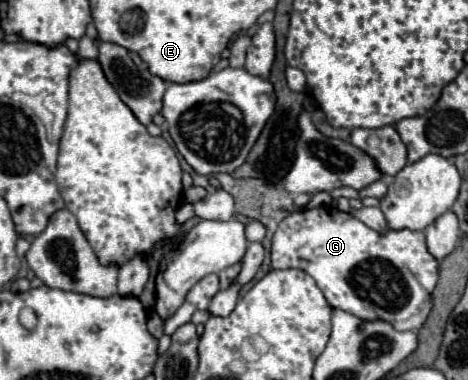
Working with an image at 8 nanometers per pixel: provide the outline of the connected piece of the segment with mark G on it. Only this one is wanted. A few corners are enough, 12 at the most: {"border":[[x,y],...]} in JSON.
{"border":[[297,209],[273,269],[303,269],[331,309],[417,331],[437,261],[423,231],[379,237]]}

